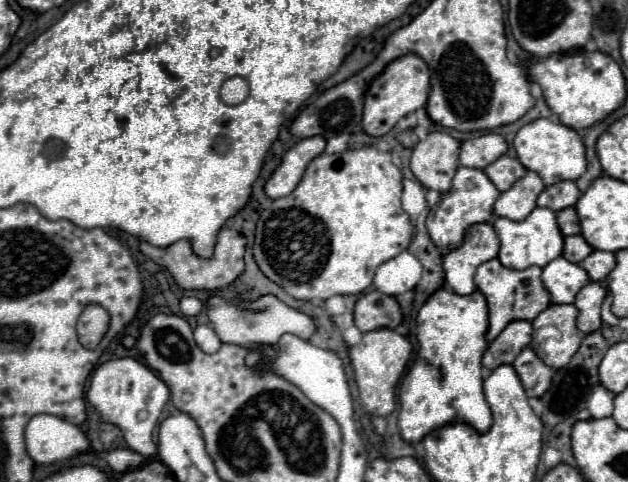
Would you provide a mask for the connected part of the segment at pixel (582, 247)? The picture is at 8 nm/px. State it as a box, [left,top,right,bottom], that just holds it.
[563,235,593,263]

